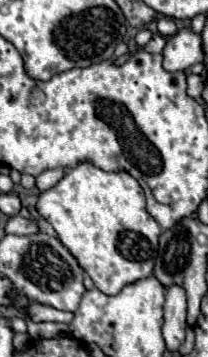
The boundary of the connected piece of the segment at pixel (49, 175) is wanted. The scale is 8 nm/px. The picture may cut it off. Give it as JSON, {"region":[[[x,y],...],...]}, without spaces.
{"region":[[[58,167],[58,169],[46,169],[46,171],[42,171],[38,177],[36,177],[36,187],[40,189],[40,191],[46,191],[46,189],[50,189],[50,187],[54,187],[62,177],[64,177],[64,169],[62,167]]]}

